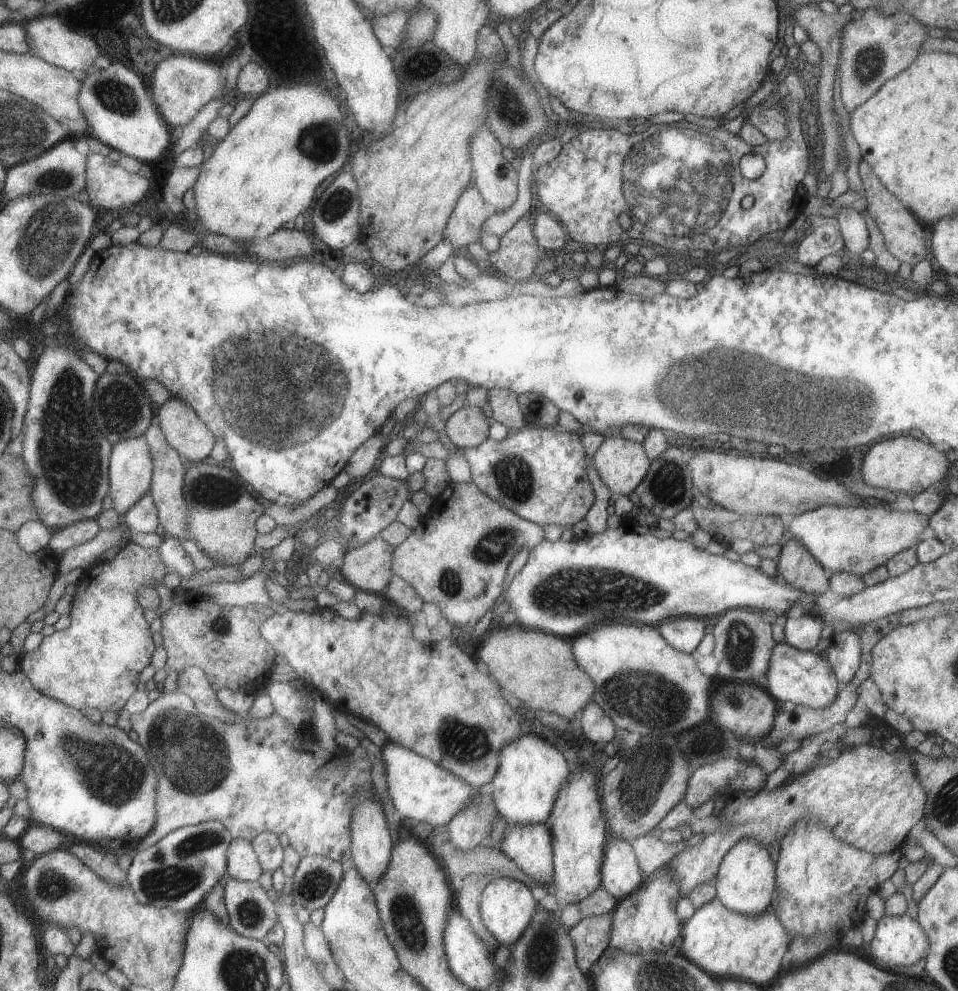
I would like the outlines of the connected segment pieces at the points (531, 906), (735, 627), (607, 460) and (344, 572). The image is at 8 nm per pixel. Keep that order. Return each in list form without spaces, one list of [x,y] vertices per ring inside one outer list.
[[[505,877],[492,878],[483,887],[478,903],[481,920],[490,932],[491,939],[503,946],[509,946],[515,939],[520,937],[537,906],[526,884]]]
[[[742,608],[726,610],[722,615],[718,616],[717,623],[711,628],[711,634],[714,638],[712,657],[717,663],[716,674],[727,681],[755,683],[756,681],[753,678],[765,674],[767,670],[770,654],[776,642],[772,637],[772,626],[762,622],[757,613],[757,611]]]
[[[615,434],[602,440],[594,452],[592,464],[611,494],[627,495],[645,476],[650,460],[642,443]]]
[[[379,536],[347,549],[338,565],[340,574],[355,589],[381,595],[393,576],[391,572],[393,549],[394,547]]]

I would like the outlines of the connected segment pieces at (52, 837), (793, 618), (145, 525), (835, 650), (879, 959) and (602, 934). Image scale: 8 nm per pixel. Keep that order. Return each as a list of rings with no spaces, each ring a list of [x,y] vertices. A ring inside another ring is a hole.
[[[29,824],[18,842],[22,850],[27,850],[28,848],[38,857],[46,852],[62,848],[62,841],[67,841],[68,839],[68,836],[54,828]]]
[[[797,612],[787,615],[782,627],[784,641],[789,646],[802,651],[813,651],[813,647],[819,642],[823,624],[811,614]]]
[[[147,492],[134,502],[121,516],[121,521],[133,533],[143,532],[143,534],[154,532],[157,528],[158,514],[154,506],[151,495]]]
[[[857,630],[833,632],[824,652],[837,684],[850,682],[860,663],[860,638]]]
[[[884,916],[876,926],[869,948],[877,964],[911,966],[927,956],[930,942],[911,916]]]
[[[603,913],[584,917],[569,928],[569,936],[574,942],[576,965],[584,974],[590,974],[589,968],[605,949],[611,936],[612,913]]]

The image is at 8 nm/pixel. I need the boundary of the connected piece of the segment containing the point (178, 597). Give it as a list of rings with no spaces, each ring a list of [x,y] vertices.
[[[194,591],[173,594],[169,610],[166,610],[160,618],[162,647],[166,652],[165,670],[174,670],[178,673],[182,668],[198,666],[205,673],[211,688],[216,692],[225,687],[229,690],[253,694],[269,682],[269,670],[271,670],[271,662],[273,662],[276,652],[262,638],[259,629],[262,622],[275,611],[267,605],[248,604],[244,607],[216,605],[199,597]]]

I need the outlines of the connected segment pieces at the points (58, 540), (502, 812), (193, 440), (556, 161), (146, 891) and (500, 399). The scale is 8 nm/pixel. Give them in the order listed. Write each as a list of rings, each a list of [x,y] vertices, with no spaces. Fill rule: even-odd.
[[[83,519],[66,526],[64,529],[52,530],[48,546],[53,551],[73,549],[91,540],[99,531],[96,519]]]
[[[520,734],[500,750],[489,790],[496,811],[507,825],[544,823],[551,812],[559,787],[569,775],[569,767],[561,752],[539,735]]]
[[[170,396],[161,406],[156,407],[155,415],[167,442],[173,447],[187,464],[207,461],[216,437],[201,422],[195,411],[179,398]]]
[[[795,72],[791,74],[783,73],[782,81],[788,90],[788,96],[784,100],[782,110],[786,116],[786,125],[788,128],[788,136],[782,141],[765,141],[762,145],[752,147],[745,144],[739,135],[732,135],[723,128],[710,129],[705,127],[693,128],[689,124],[659,124],[659,126],[649,126],[643,134],[633,134],[633,136],[625,136],[620,131],[600,128],[585,130],[585,132],[577,132],[572,136],[569,142],[562,144],[559,154],[550,160],[538,166],[533,175],[533,184],[537,190],[537,200],[549,210],[561,223],[561,228],[565,232],[566,242],[563,244],[562,250],[567,253],[567,257],[577,252],[591,252],[595,249],[602,249],[613,244],[621,244],[627,240],[633,240],[637,243],[655,244],[661,246],[661,249],[673,250],[682,254],[687,254],[690,250],[703,250],[706,255],[713,256],[714,254],[724,251],[733,246],[747,246],[754,243],[769,234],[773,230],[785,230],[801,213],[801,209],[805,206],[807,194],[801,179],[807,171],[807,148],[806,139],[801,132],[799,125],[799,104],[803,102],[803,81],[797,77]]]
[[[218,820],[201,821],[176,828],[154,845],[137,850],[126,871],[127,883],[137,902],[192,913],[210,888],[226,876],[226,850],[231,839],[227,827]]]
[[[489,388],[486,400],[492,409],[492,422],[503,424],[509,432],[526,428],[526,420],[521,412],[516,394],[505,388]]]

